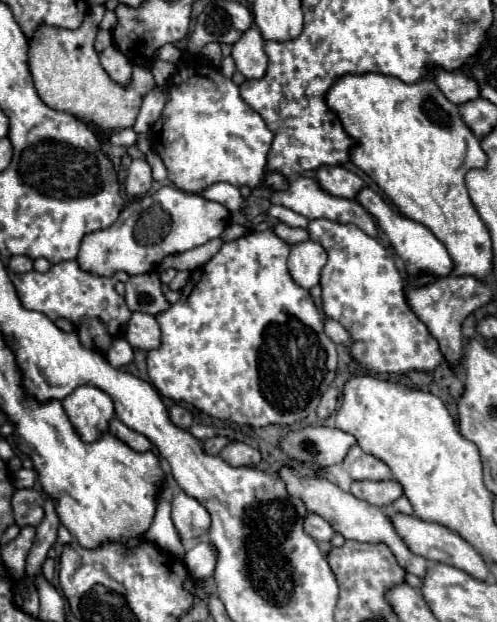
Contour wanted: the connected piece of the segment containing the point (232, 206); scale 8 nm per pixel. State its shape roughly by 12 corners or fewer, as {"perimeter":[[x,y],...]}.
{"perimeter":[[223,181],[199,191],[231,213],[245,207],[239,187]]}

